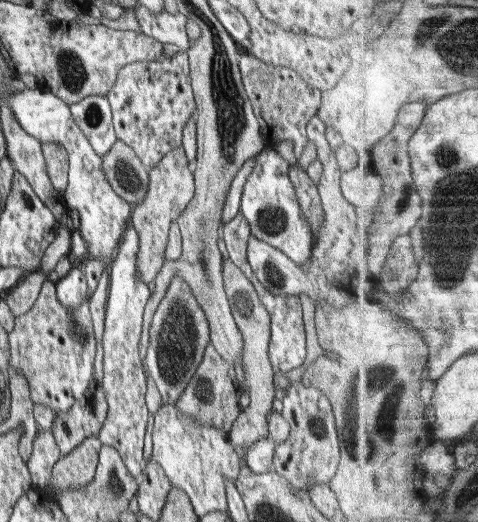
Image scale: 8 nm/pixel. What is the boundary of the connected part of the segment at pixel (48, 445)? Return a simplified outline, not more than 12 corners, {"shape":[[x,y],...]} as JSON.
{"shape":[[39,430],[27,462],[32,484],[44,488],[62,455],[53,433]]}

